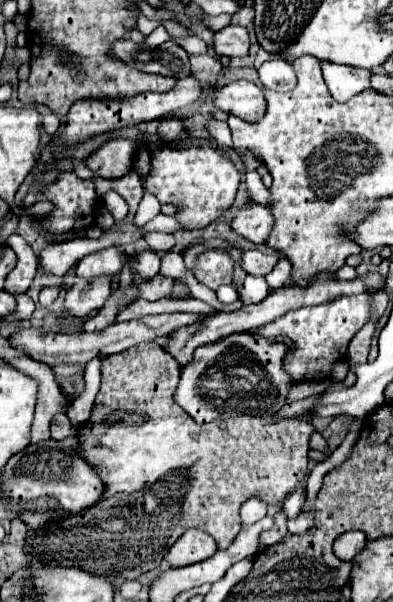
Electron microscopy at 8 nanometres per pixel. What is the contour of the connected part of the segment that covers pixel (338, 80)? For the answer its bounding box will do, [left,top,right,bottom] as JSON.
[322,62,372,102]

